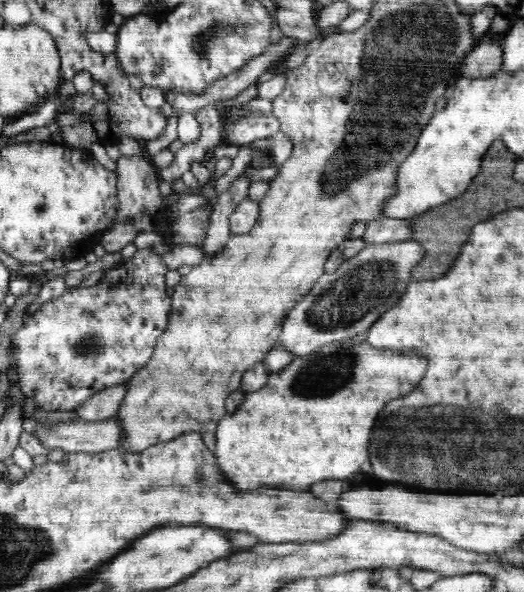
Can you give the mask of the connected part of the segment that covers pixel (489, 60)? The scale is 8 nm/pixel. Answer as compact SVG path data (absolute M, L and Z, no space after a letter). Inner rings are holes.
M501 39L481 43L469 52L461 64L463 77L491 77L503 68L503 44Z

